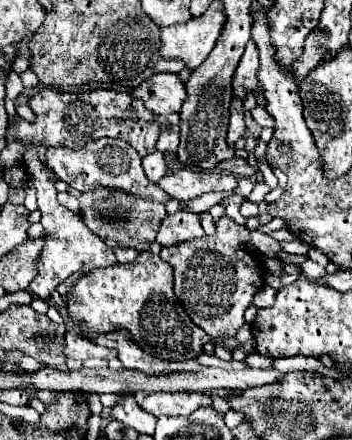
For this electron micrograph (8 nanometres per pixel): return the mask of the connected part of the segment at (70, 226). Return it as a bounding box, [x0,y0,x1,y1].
[23,149,117,301]

